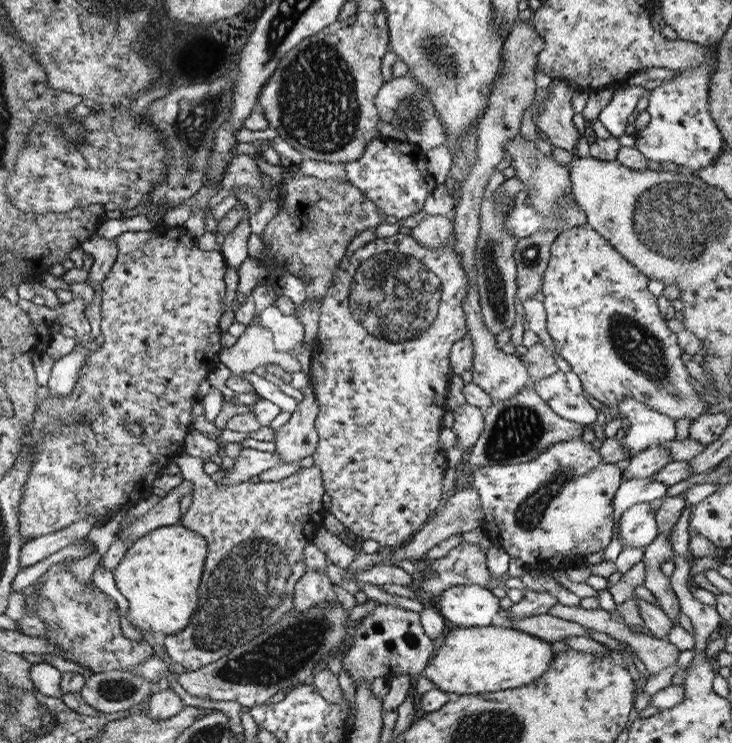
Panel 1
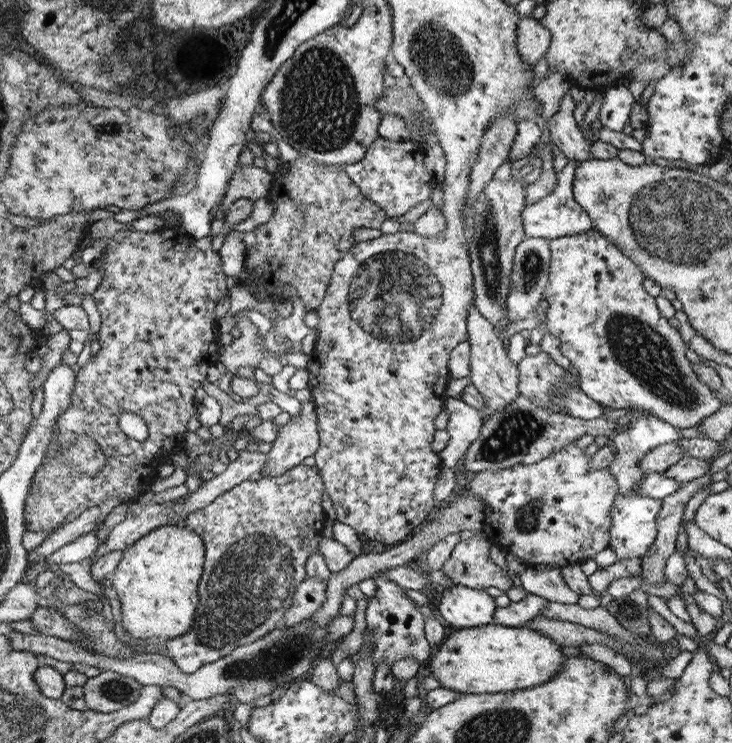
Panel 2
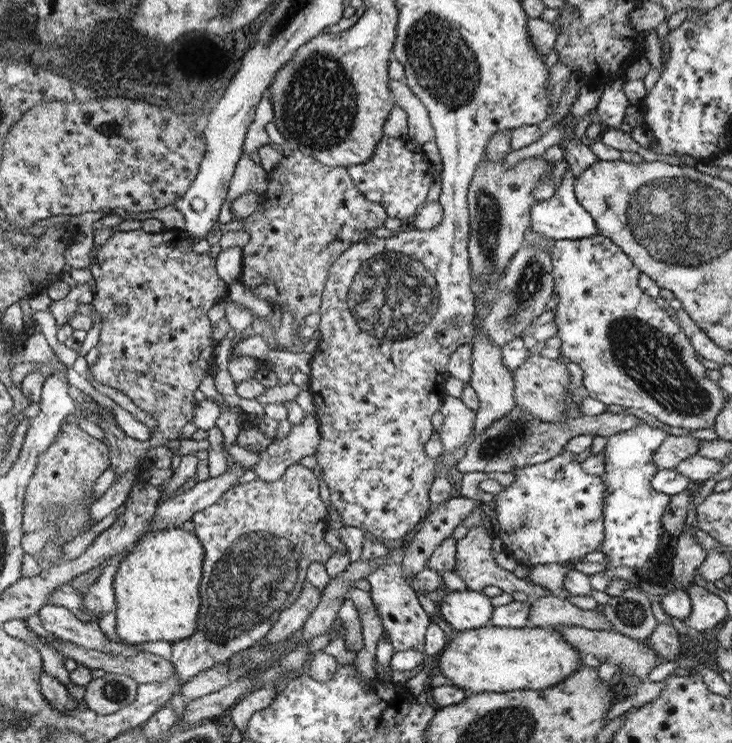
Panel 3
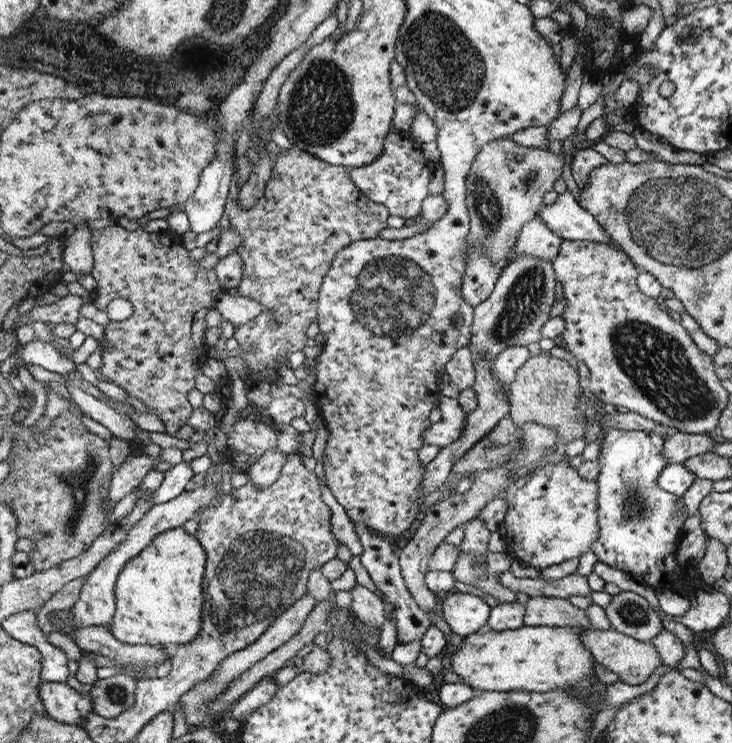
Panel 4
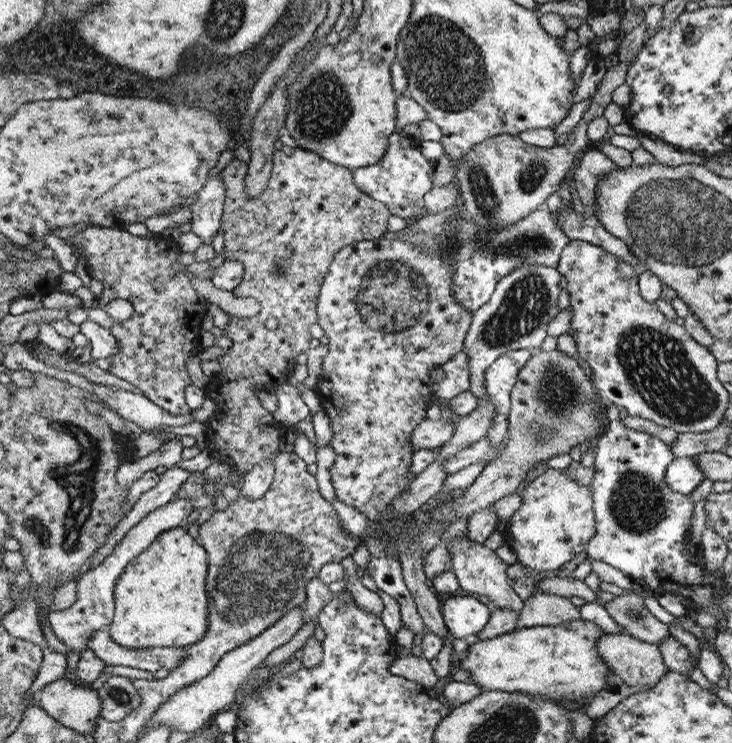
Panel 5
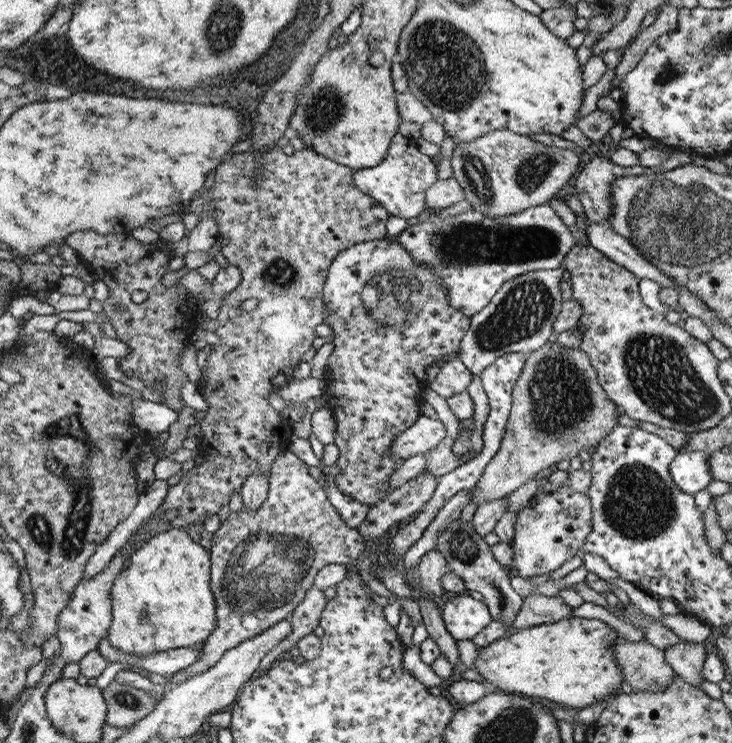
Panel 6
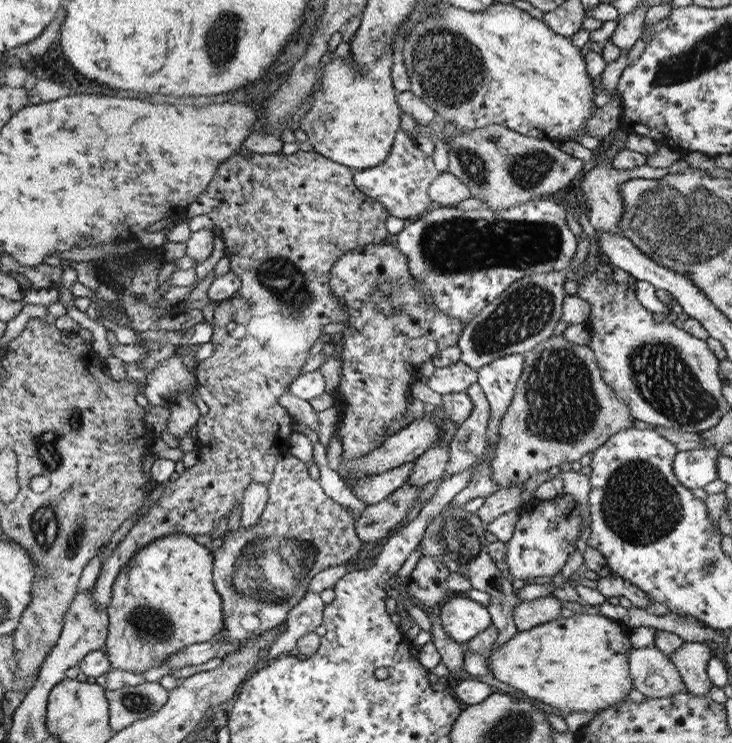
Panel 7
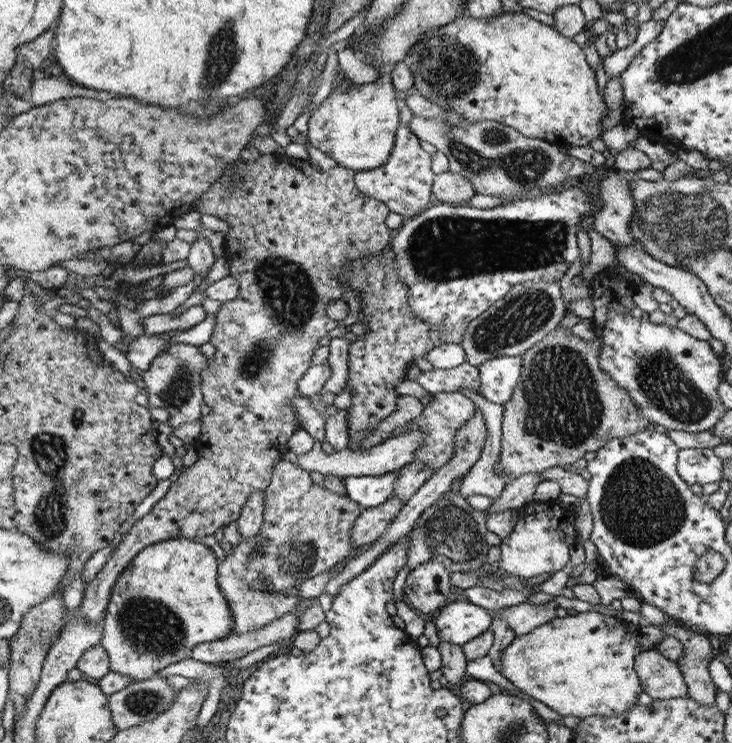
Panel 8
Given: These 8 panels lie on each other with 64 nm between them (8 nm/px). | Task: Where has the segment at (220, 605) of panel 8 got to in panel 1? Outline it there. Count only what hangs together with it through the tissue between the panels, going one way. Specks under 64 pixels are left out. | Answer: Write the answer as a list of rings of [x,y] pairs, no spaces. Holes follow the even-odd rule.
[[[182,524],[161,526],[132,542],[112,574],[116,580],[116,587],[128,600],[126,617],[135,630],[148,632],[160,638],[184,630],[199,604],[199,585],[204,573],[206,557],[205,538],[195,531],[188,530]]]

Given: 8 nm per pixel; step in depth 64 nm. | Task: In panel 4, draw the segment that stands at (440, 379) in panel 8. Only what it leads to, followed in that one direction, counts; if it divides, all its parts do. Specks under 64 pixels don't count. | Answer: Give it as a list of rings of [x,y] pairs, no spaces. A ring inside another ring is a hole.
[[[468,345],[459,348],[452,355],[444,368],[450,381],[441,385],[441,395],[458,399],[461,390],[471,388],[475,381],[474,360],[474,354]]]

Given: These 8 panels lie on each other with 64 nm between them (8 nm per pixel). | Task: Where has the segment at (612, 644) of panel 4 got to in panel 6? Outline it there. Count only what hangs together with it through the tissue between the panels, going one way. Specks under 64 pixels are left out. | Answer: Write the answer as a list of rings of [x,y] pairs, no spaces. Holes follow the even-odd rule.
[[[620,639],[614,646],[614,657],[623,672],[623,680],[638,692],[663,691],[676,676],[674,669],[666,663],[664,652],[648,642],[628,642]]]

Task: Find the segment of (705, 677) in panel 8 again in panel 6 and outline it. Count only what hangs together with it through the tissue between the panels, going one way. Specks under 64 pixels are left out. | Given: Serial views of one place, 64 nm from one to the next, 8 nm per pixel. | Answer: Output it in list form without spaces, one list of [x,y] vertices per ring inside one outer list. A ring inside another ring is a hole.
[[[686,641],[670,646],[663,651],[666,663],[673,669],[676,675],[681,676],[688,684],[700,688],[703,676],[704,660],[706,660],[706,648],[703,643],[689,644]]]

